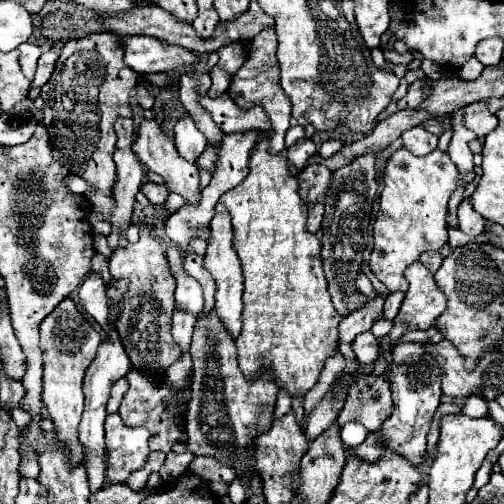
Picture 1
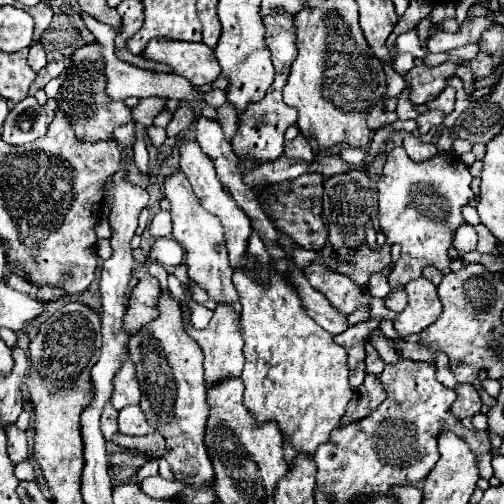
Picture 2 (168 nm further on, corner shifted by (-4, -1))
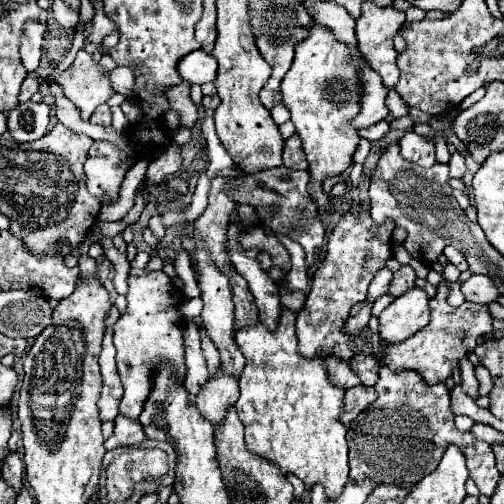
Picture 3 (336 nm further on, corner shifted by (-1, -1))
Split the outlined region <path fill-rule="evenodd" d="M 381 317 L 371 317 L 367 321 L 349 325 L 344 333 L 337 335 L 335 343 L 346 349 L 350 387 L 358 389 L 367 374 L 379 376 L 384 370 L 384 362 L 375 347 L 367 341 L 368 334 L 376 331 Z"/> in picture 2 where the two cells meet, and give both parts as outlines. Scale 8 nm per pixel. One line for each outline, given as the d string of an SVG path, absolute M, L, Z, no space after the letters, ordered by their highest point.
M371 317L367 321L358 322L356 325L349 325L344 333L337 335L335 343L339 343L346 349L348 355L348 371L350 387L358 389L364 382L364 377L367 375L365 369L365 343L368 334L376 331L381 323L381 317Z
M369 341L365 343L365 369L367 374L375 374L379 376L384 370L384 362L380 358L378 352L376 352L375 347Z

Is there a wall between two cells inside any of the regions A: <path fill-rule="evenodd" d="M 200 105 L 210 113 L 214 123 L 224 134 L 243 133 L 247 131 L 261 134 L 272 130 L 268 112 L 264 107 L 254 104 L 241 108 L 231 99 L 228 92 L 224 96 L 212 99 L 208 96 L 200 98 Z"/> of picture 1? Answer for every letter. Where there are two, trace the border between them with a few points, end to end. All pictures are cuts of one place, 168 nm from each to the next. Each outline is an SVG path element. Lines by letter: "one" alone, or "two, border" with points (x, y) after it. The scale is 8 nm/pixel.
A: one

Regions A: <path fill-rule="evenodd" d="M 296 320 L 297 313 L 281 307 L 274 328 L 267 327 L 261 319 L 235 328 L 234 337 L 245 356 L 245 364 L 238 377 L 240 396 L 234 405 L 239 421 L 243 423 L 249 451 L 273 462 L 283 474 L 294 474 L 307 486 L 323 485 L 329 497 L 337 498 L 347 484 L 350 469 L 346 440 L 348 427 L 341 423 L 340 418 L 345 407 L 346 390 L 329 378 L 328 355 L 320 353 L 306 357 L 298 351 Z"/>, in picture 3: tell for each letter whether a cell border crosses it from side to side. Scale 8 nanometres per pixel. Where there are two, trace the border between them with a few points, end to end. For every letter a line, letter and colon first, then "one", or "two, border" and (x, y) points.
A: one

